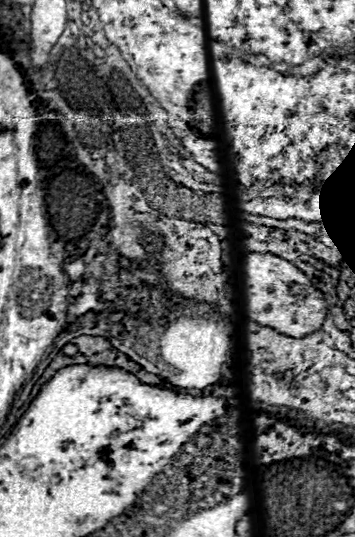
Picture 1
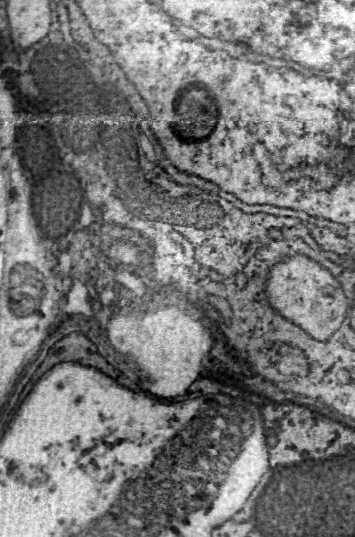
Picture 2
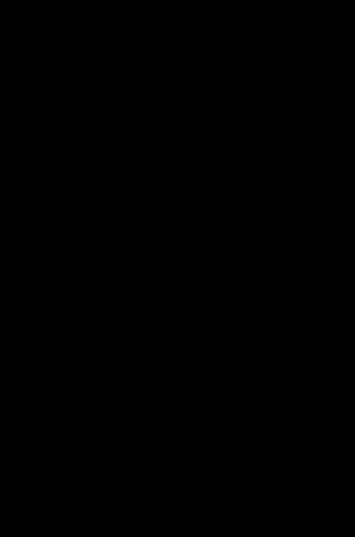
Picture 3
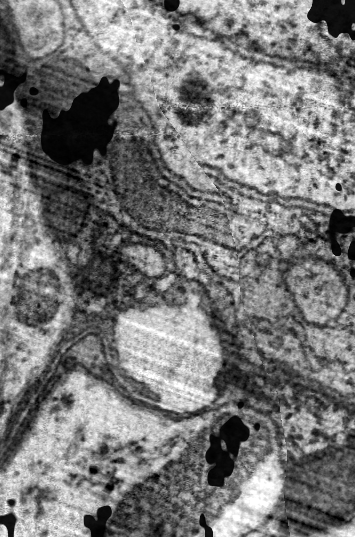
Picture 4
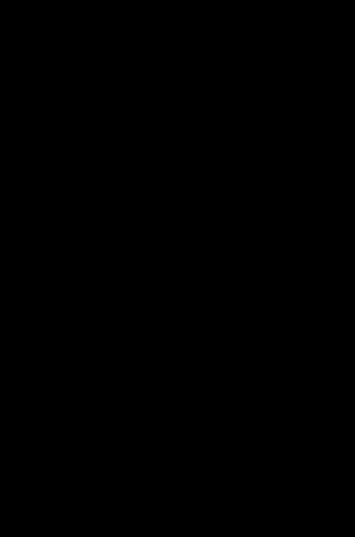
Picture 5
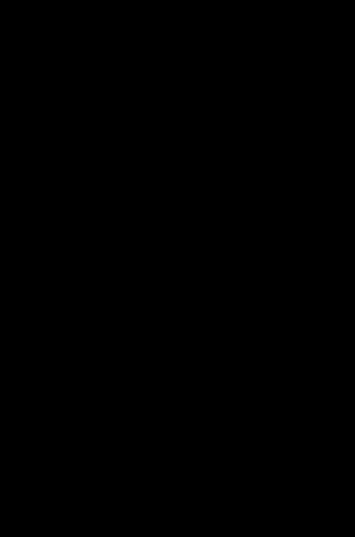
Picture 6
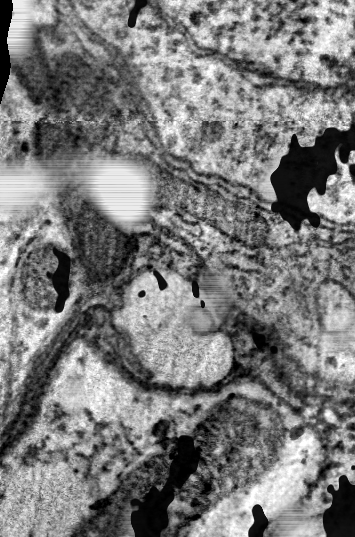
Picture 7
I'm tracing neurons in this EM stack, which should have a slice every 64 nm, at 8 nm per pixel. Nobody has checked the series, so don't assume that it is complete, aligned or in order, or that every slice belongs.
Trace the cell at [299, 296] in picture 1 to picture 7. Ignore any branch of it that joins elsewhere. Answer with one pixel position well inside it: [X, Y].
[337, 307]

